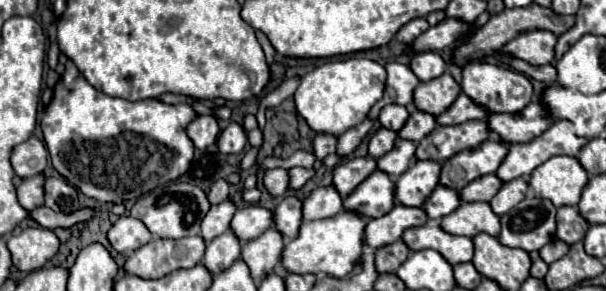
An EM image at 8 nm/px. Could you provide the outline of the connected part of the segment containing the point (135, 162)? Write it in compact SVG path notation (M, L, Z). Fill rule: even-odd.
M68 61L40 125L54 169L72 187L98 201L124 203L176 181L188 171L194 143L190 143L186 127L194 115L192 103L166 105L158 99L126 101L108 97L94 89L76 65Z

